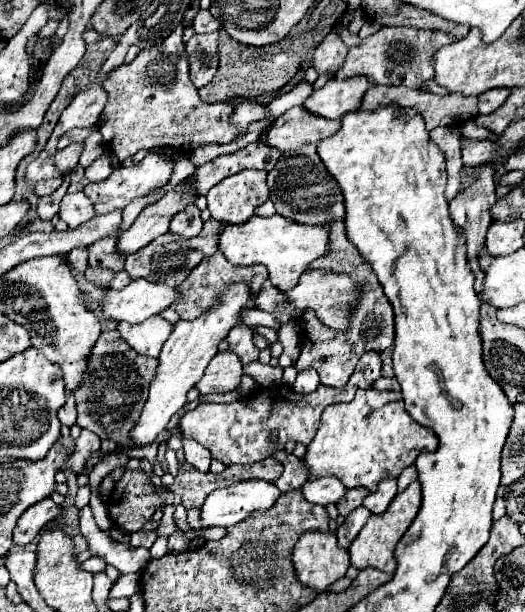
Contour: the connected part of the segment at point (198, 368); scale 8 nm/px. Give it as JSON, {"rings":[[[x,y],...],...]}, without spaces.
{"rings":[[[233,284],[227,290],[223,290],[217,298],[219,298],[217,308],[207,310],[199,318],[189,322],[179,320],[173,328],[173,334],[165,342],[159,356],[157,376],[149,388],[149,400],[131,432],[131,438],[137,446],[151,444],[157,438],[157,434],[167,428],[171,416],[177,414],[187,404],[187,392],[197,384],[197,380],[201,380],[207,364],[217,354],[217,344],[227,338],[233,326],[237,326],[241,312],[253,308],[253,294],[247,284]]]}

